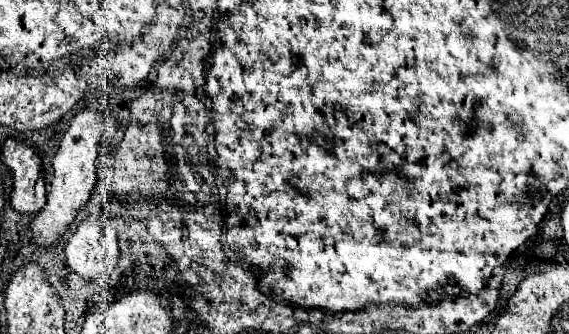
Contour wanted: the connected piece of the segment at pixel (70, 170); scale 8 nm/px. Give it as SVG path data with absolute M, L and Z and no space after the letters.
M87 106L83 108L71 122L67 134L63 136L59 150L53 158L53 182L49 186L47 192L47 206L39 212L39 216L31 222L33 228L33 242L37 244L57 244L57 238L65 232L65 228L75 220L77 212L81 206L85 206L85 202L89 200L91 188L97 182L97 156L99 156L99 146L103 140L103 134L115 134L119 130L119 122L115 116L105 114L103 110L99 110L99 106Z

